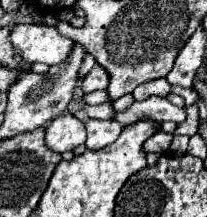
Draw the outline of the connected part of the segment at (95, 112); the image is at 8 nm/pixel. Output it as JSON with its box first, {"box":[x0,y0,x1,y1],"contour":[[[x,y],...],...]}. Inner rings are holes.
{"box":[83,103,115,119],"contour":[[[101,103],[101,105],[85,105],[83,107],[89,119],[115,119],[115,111],[111,103]]]}

